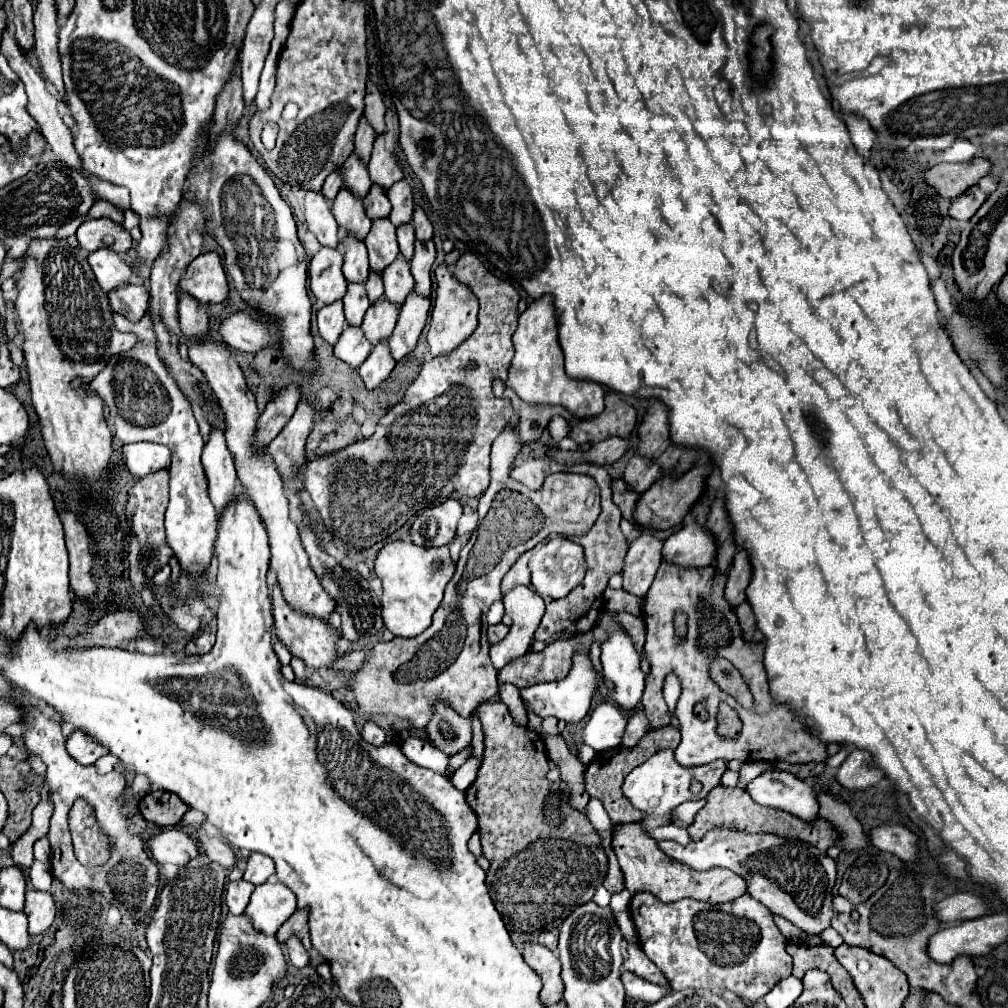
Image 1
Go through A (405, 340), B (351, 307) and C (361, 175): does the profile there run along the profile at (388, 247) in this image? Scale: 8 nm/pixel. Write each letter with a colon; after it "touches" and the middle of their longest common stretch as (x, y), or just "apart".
A: apart
B: apart
C: apart

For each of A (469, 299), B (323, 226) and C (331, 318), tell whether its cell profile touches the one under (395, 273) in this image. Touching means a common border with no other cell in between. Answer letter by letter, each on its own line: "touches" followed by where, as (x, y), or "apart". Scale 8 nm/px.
A: apart
B: apart
C: apart

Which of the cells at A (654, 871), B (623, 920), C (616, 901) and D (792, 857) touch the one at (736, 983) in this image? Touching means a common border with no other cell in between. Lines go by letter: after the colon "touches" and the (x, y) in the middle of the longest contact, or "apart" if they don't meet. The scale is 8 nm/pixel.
A: touches (687, 897)
B: touches (634, 924)
C: touches (630, 902)
D: touches (760, 901)

